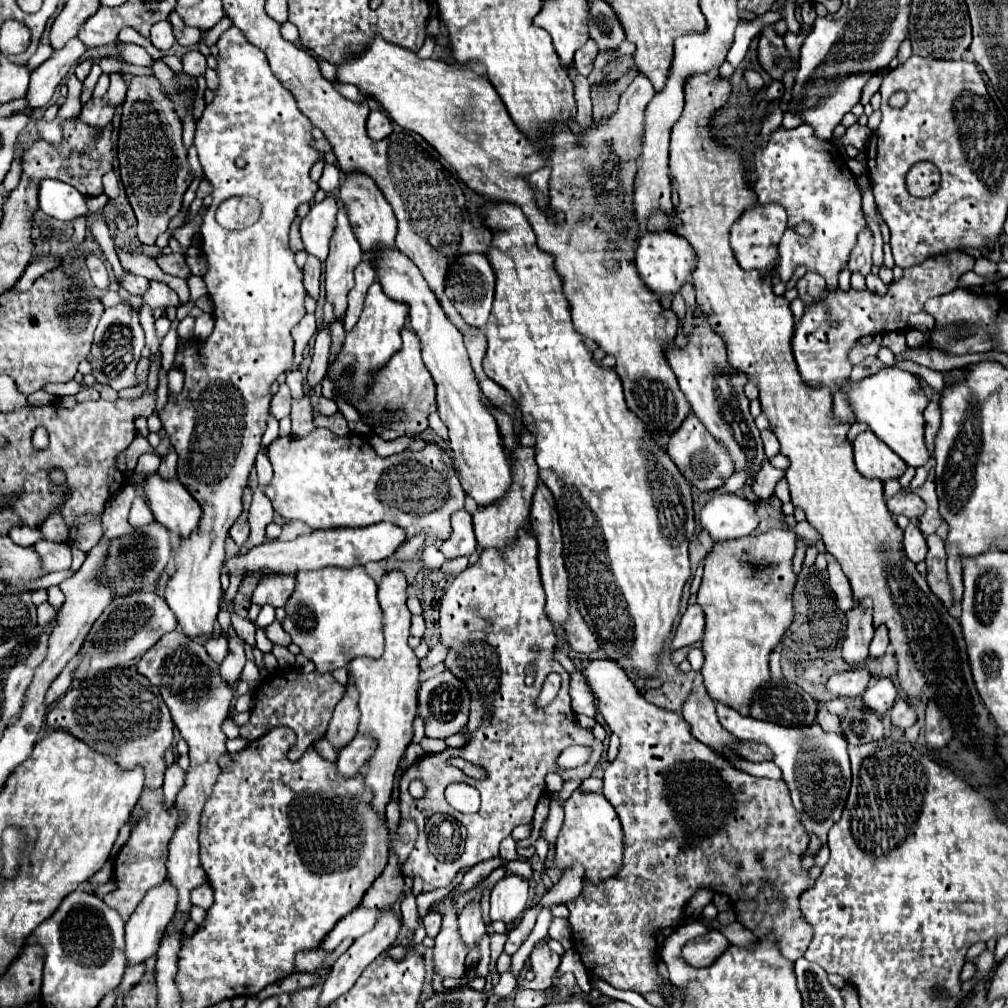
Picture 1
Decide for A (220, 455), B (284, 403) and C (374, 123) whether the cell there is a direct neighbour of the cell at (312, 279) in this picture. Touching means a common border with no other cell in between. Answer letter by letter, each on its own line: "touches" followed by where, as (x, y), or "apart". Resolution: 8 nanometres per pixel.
A: touches (302, 283)
B: apart
C: apart

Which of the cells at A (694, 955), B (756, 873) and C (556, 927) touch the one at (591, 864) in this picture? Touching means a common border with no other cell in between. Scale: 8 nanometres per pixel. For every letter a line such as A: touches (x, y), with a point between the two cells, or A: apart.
A: apart
B: touches (622, 842)
C: apart

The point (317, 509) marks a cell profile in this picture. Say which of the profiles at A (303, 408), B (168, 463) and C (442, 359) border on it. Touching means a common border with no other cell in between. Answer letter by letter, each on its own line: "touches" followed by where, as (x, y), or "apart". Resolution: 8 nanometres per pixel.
A: touches (304, 435)
B: apart
C: touches (457, 472)

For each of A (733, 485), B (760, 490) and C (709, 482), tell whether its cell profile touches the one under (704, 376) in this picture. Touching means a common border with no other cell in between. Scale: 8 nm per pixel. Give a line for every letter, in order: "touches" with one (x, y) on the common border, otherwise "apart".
A: touches (746, 475)
B: touches (758, 472)
C: touches (715, 439)

